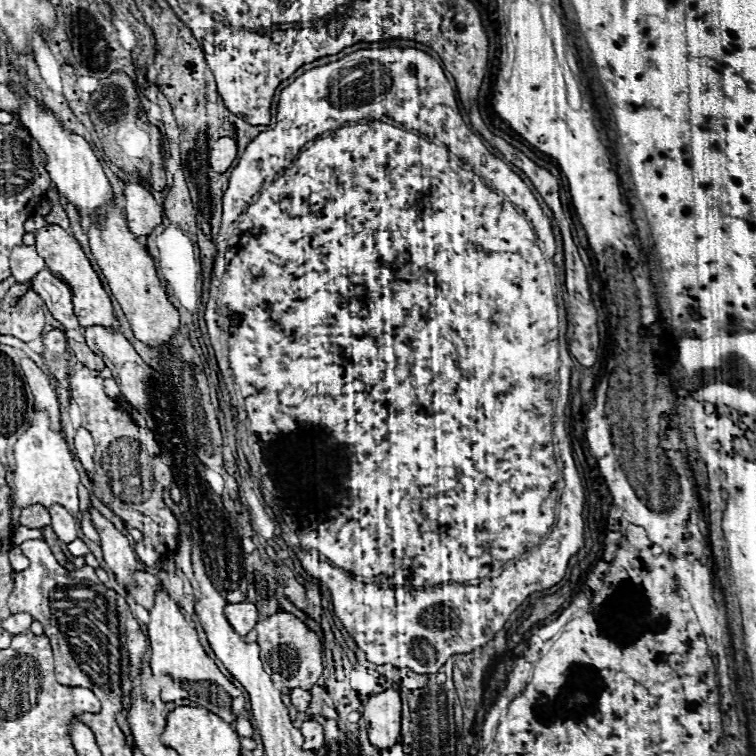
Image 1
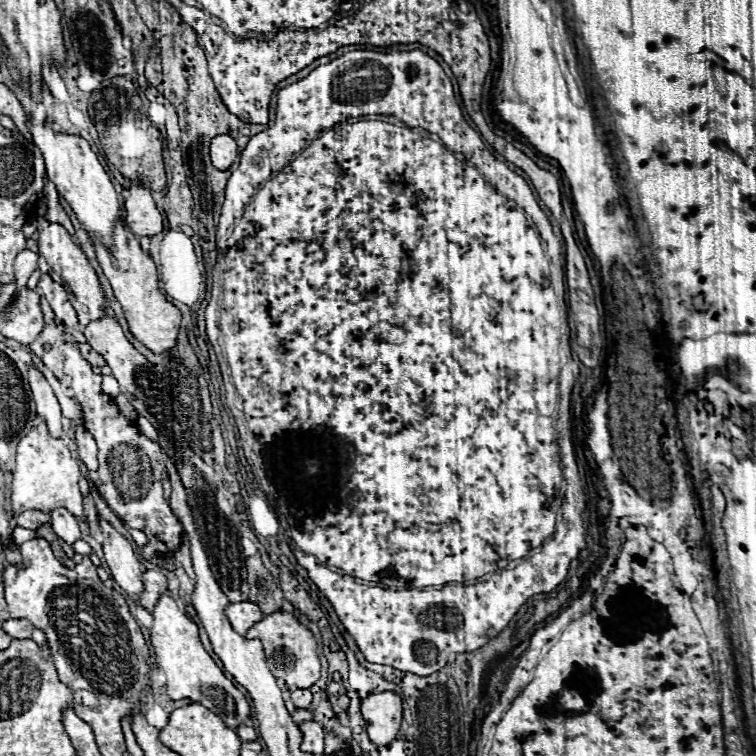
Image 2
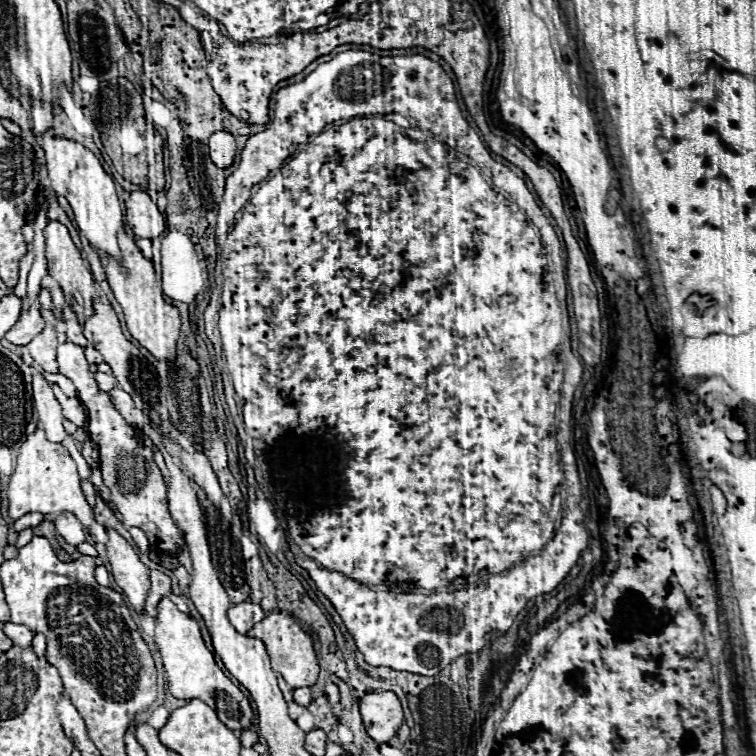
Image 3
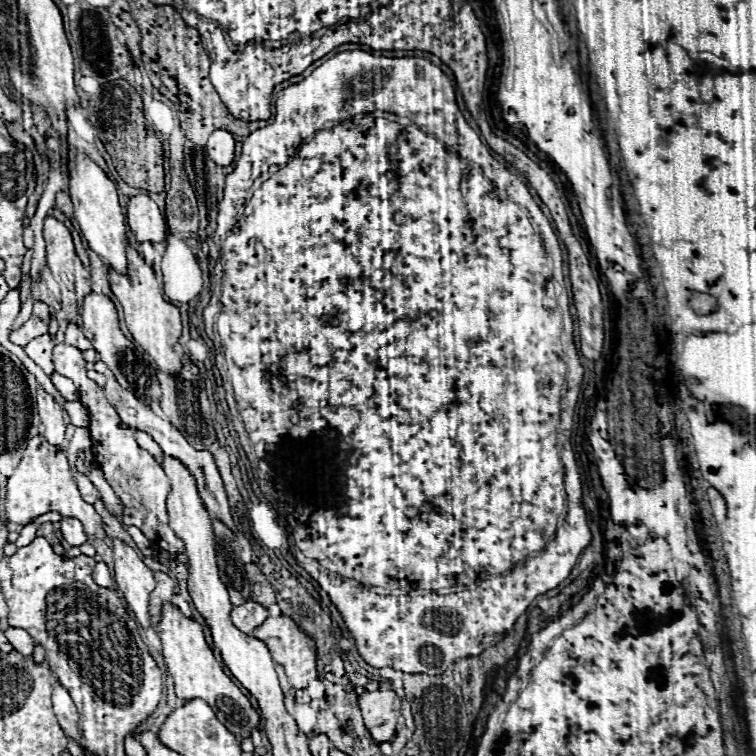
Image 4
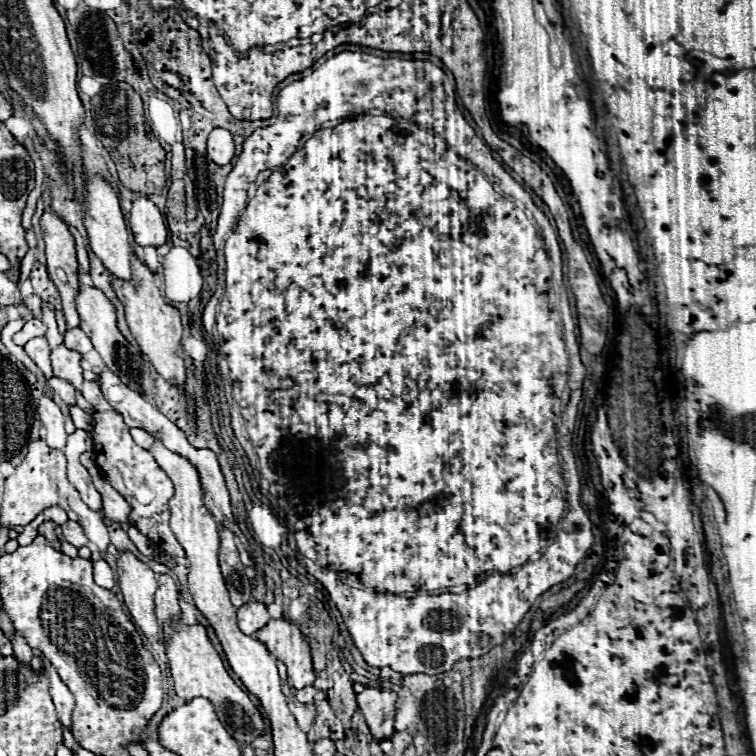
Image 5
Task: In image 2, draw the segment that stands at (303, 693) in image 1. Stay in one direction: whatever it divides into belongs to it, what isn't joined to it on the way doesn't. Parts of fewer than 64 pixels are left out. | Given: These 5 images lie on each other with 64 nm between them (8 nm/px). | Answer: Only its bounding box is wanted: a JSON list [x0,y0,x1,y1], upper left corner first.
[292,688,312,708]

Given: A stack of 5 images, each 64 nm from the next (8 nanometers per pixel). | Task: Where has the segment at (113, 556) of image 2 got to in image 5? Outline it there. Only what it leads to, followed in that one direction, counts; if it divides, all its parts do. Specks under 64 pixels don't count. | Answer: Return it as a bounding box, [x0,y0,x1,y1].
[118,552,162,640]

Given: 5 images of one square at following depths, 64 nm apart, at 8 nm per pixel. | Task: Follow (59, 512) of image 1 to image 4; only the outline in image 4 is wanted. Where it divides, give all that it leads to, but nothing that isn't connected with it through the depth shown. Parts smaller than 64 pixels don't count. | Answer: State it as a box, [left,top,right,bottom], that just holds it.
[60,518,86,546]

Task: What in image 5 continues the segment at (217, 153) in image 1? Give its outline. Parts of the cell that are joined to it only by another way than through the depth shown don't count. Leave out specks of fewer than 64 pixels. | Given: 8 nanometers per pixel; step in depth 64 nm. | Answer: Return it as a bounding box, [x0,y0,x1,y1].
[208,128,234,166]

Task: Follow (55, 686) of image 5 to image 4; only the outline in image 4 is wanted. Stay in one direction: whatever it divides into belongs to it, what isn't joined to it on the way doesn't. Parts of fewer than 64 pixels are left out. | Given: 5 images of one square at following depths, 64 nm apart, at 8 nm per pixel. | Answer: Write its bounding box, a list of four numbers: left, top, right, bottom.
[52,684,82,746]

